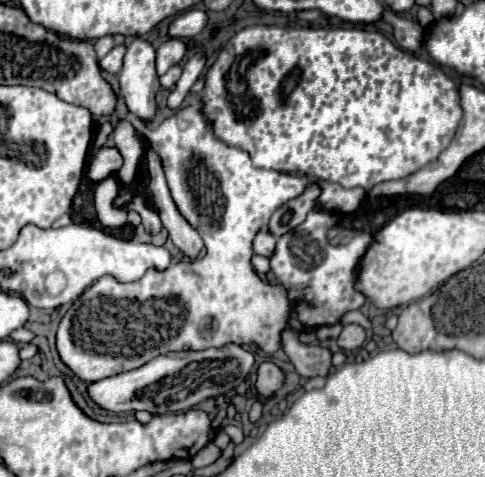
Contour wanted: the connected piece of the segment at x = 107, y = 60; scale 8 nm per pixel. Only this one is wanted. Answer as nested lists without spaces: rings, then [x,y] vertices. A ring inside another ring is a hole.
[[[120,44],[116,48],[112,48],[102,60],[100,60],[100,68],[110,72],[110,74],[118,74],[120,68],[122,68],[122,58],[124,58],[124,52],[126,52],[126,46]]]

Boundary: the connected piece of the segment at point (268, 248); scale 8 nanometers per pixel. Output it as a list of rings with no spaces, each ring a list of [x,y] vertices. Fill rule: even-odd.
[[[268,230],[258,232],[258,236],[254,238],[254,254],[270,258],[274,254],[274,246],[276,246],[276,238]]]

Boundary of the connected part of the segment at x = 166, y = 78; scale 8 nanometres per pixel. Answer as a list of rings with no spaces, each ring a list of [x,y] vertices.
[[[172,66],[162,78],[160,78],[160,84],[164,86],[164,88],[172,88],[174,84],[176,84],[176,80],[178,80],[178,76],[180,76],[180,72],[182,72],[182,68],[180,66]]]

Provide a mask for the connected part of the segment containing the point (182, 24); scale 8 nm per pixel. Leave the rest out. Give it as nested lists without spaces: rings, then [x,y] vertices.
[[[188,10],[178,14],[172,22],[170,22],[170,36],[172,38],[190,38],[202,32],[202,28],[206,26],[208,16],[202,10]]]

